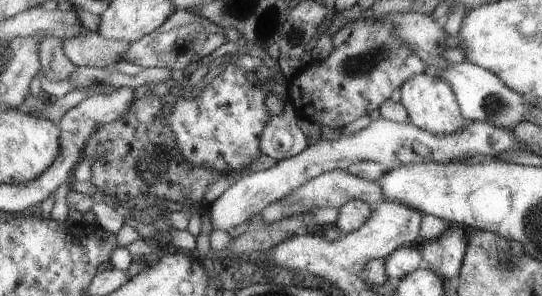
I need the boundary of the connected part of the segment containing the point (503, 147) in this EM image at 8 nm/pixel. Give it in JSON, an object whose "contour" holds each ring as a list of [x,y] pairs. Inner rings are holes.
{"contour":[[[379,117],[369,122],[366,128],[354,132],[352,136],[342,136],[336,140],[319,140],[306,146],[298,154],[277,161],[266,170],[241,175],[220,196],[207,206],[208,220],[212,229],[227,231],[252,216],[258,214],[268,204],[286,196],[308,179],[330,170],[345,169],[360,160],[380,162],[388,169],[410,163],[450,163],[462,161],[474,154],[495,156],[508,150],[524,150],[520,140],[508,128],[498,128],[481,120],[469,121],[468,126],[454,134],[430,134],[406,123],[388,122]]]}

